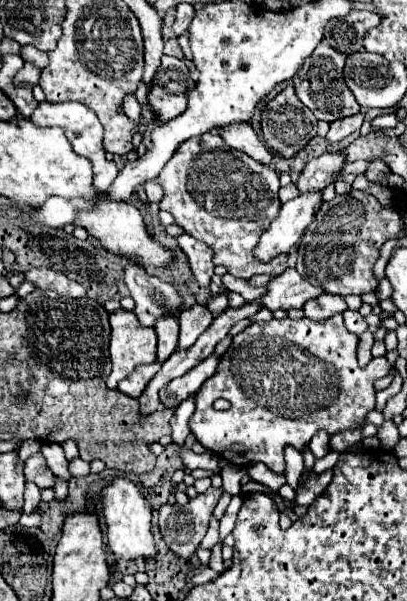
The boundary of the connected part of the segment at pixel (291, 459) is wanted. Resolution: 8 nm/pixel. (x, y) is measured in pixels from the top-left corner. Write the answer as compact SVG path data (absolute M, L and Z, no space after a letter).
M286 445L286 447L284 447L284 459L286 459L286 471L284 471L284 473L286 473L286 481L288 481L288 485L290 485L292 489L296 489L298 479L300 479L302 471L304 471L302 453L300 453L296 447Z

